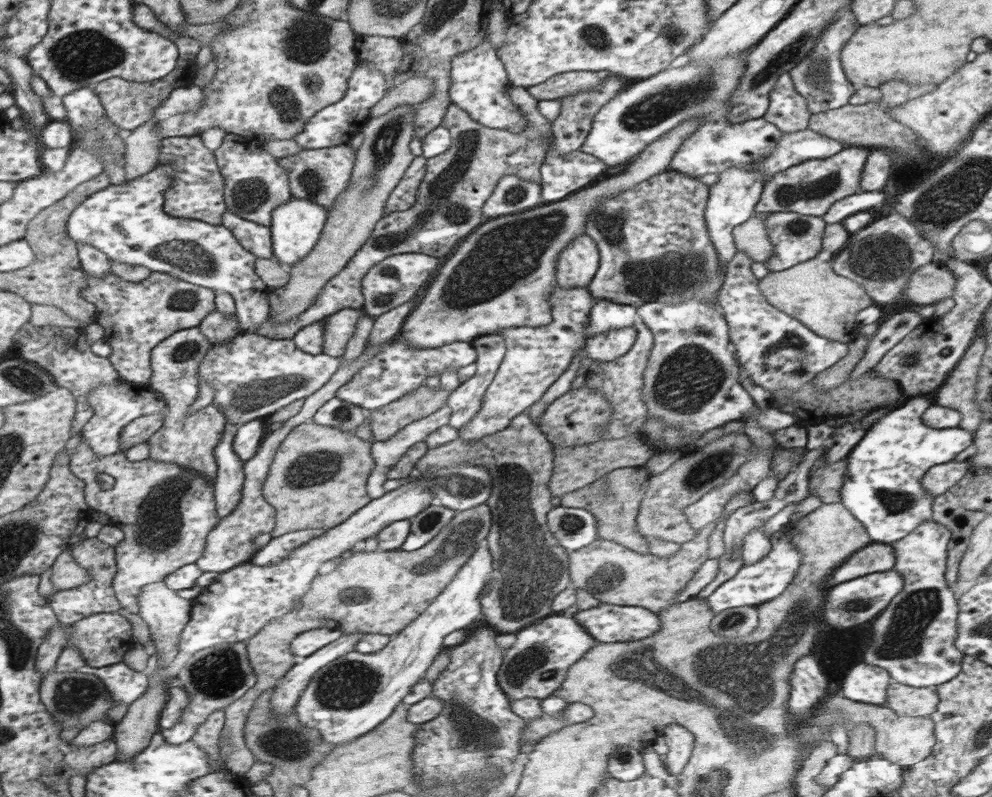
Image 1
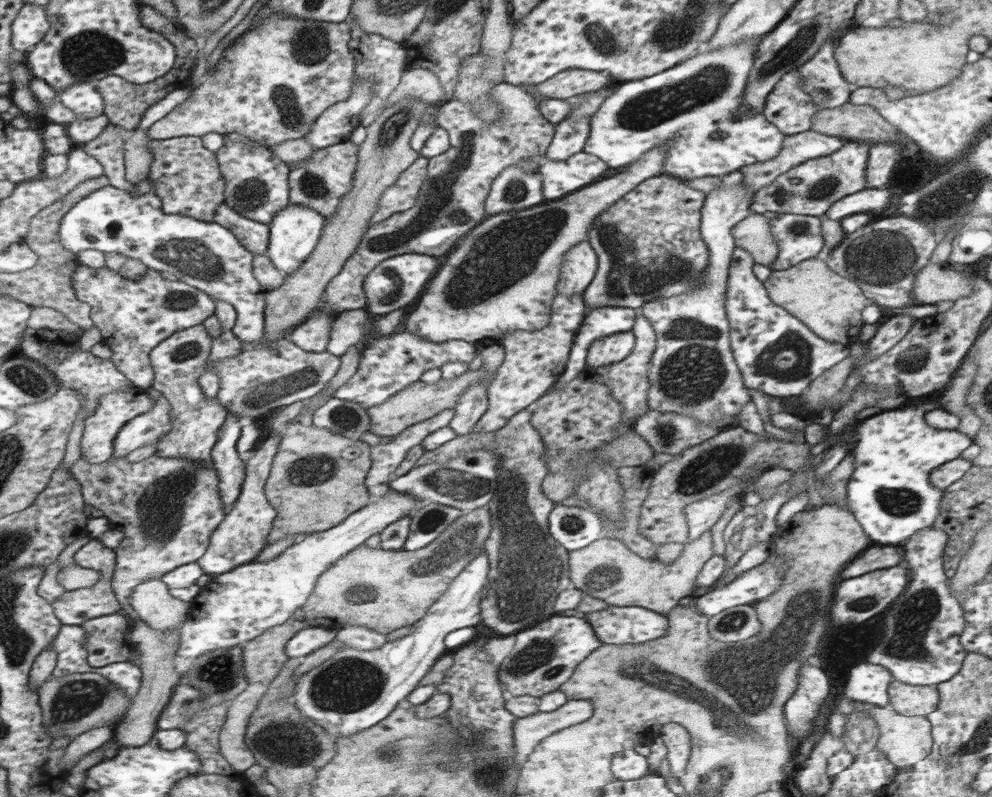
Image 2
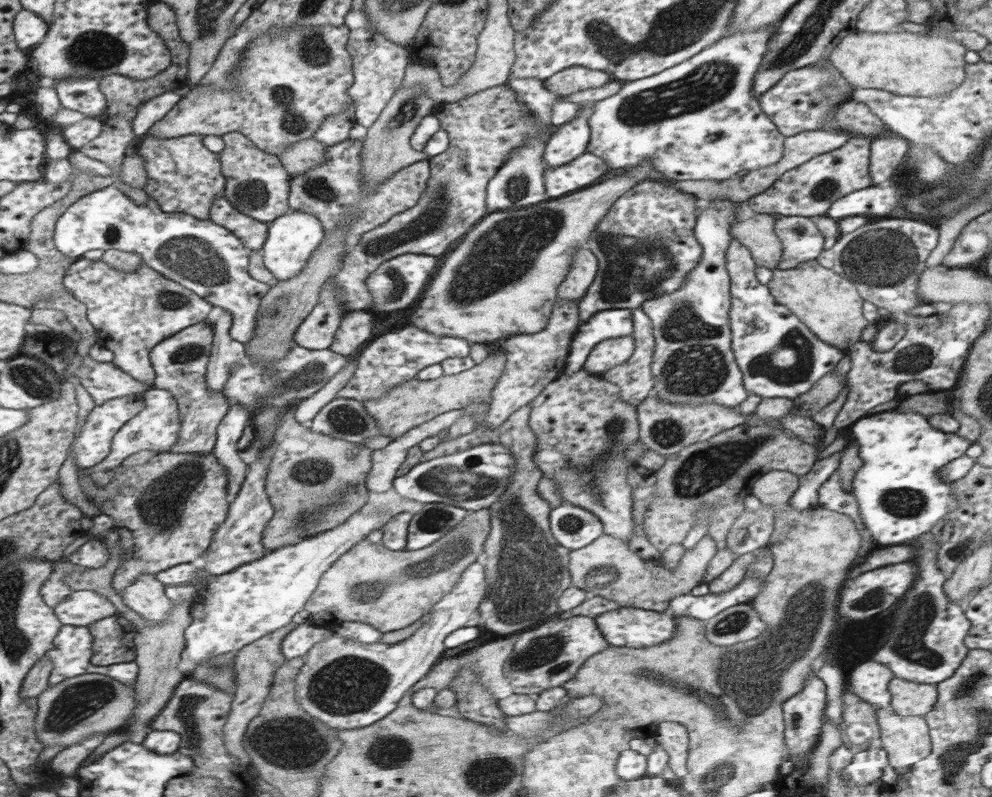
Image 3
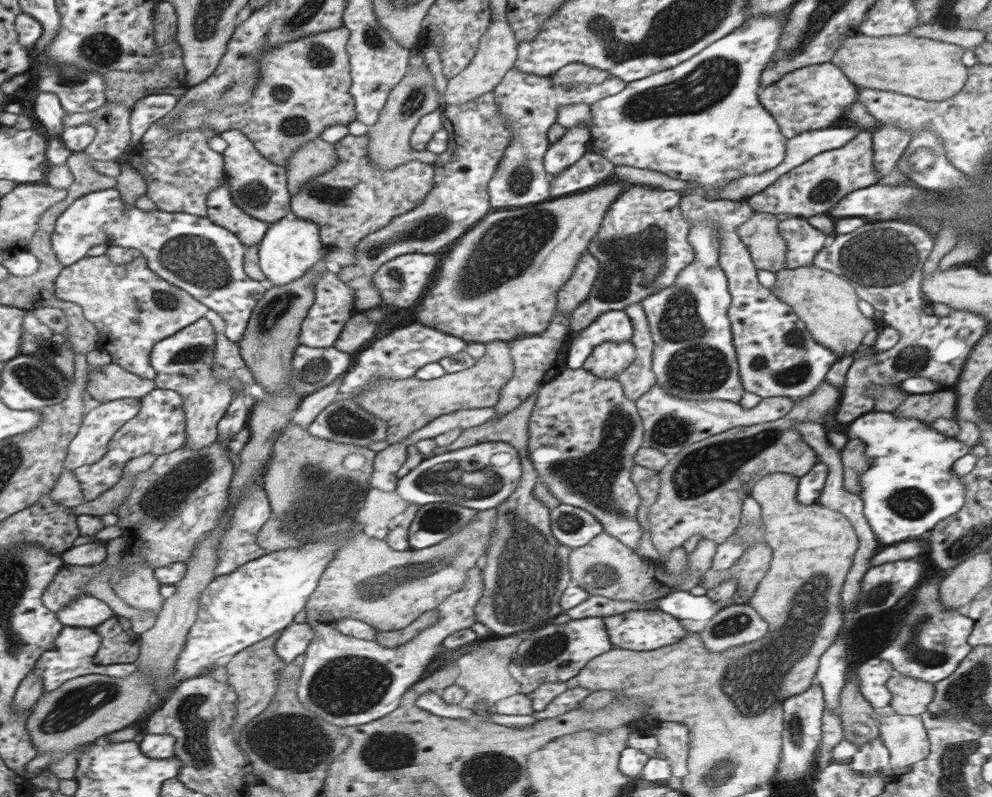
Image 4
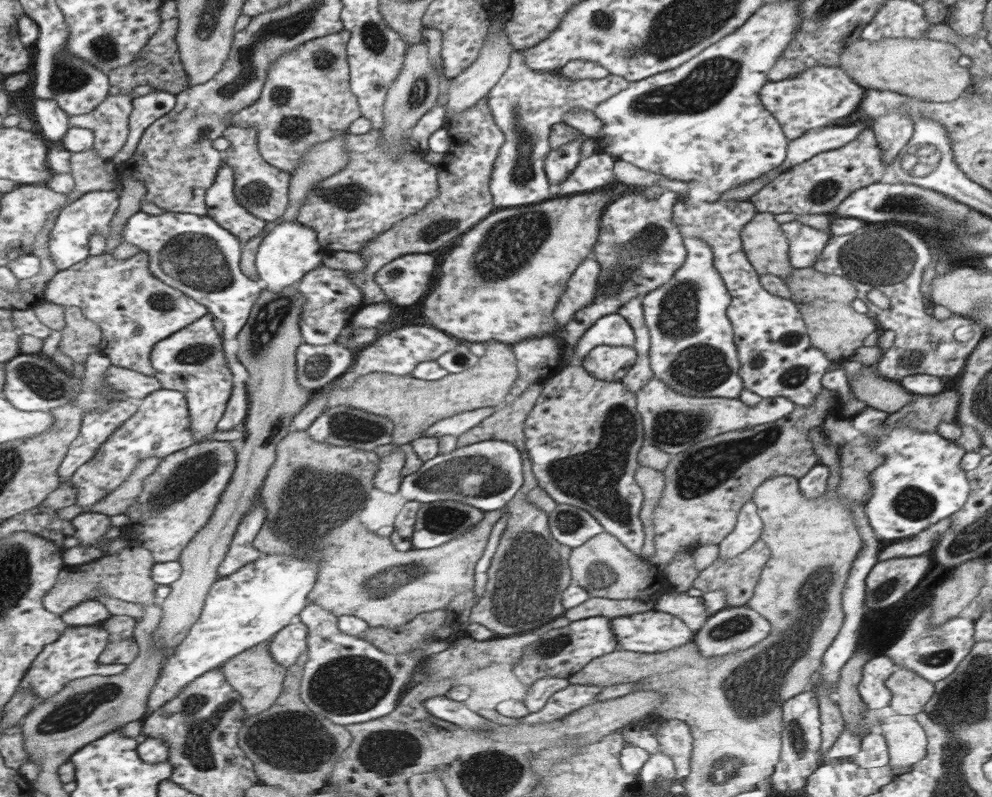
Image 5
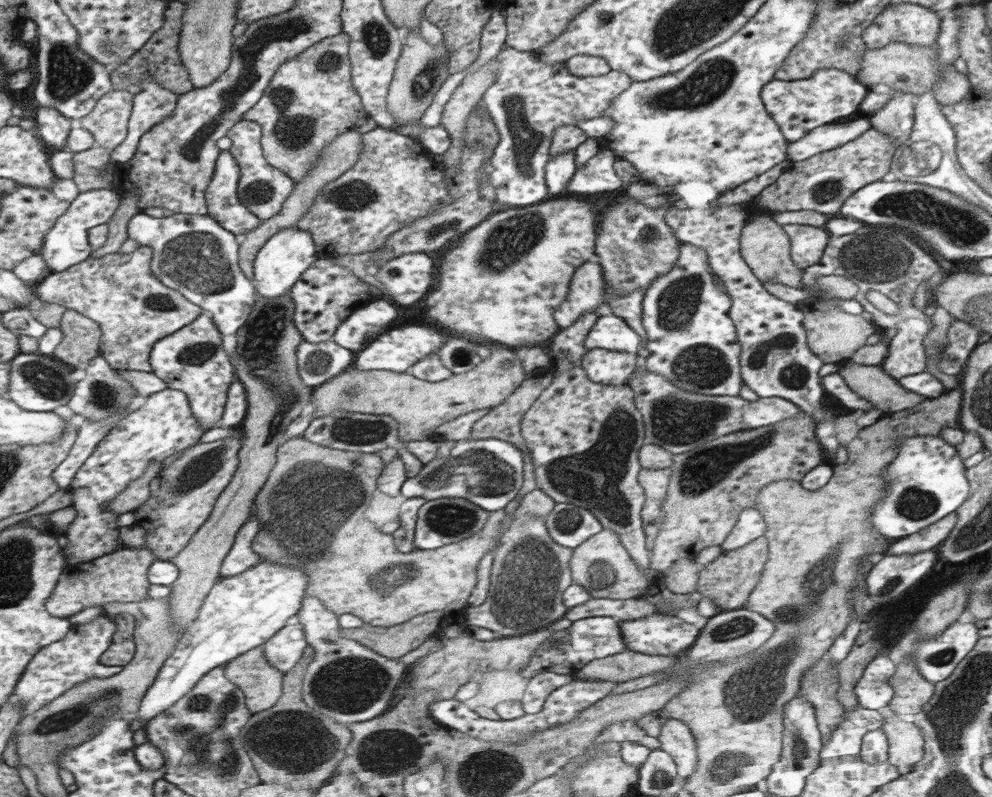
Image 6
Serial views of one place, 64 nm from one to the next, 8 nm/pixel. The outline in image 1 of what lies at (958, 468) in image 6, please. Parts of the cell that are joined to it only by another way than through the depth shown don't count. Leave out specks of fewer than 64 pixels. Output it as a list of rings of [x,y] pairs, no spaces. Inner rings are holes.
[[[931,396],[909,398],[901,408],[895,408],[887,416],[871,420],[869,428],[865,430],[865,436],[853,446],[853,450],[847,456],[847,478],[843,480],[841,488],[841,504],[865,526],[865,532],[873,544],[897,544],[905,536],[911,536],[911,532],[917,530],[923,522],[931,522],[935,514],[935,496],[923,486],[923,476],[933,466],[953,462],[961,450],[967,450],[975,442],[975,436],[961,428],[927,428],[923,416],[929,408],[929,400]]]

